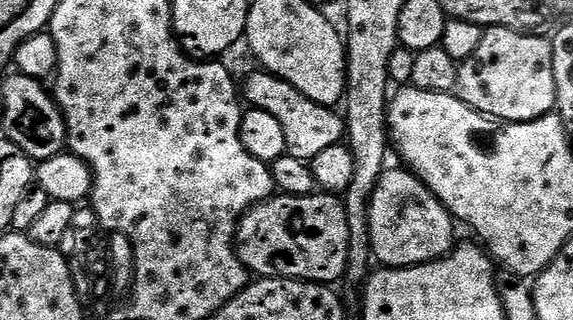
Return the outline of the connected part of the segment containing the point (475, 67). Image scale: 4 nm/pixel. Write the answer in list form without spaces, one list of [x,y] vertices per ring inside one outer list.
[[[494,25],[485,29],[483,40],[471,59],[460,62],[456,96],[475,111],[495,121],[534,121],[554,112],[557,88],[553,70],[553,43],[548,36]]]

